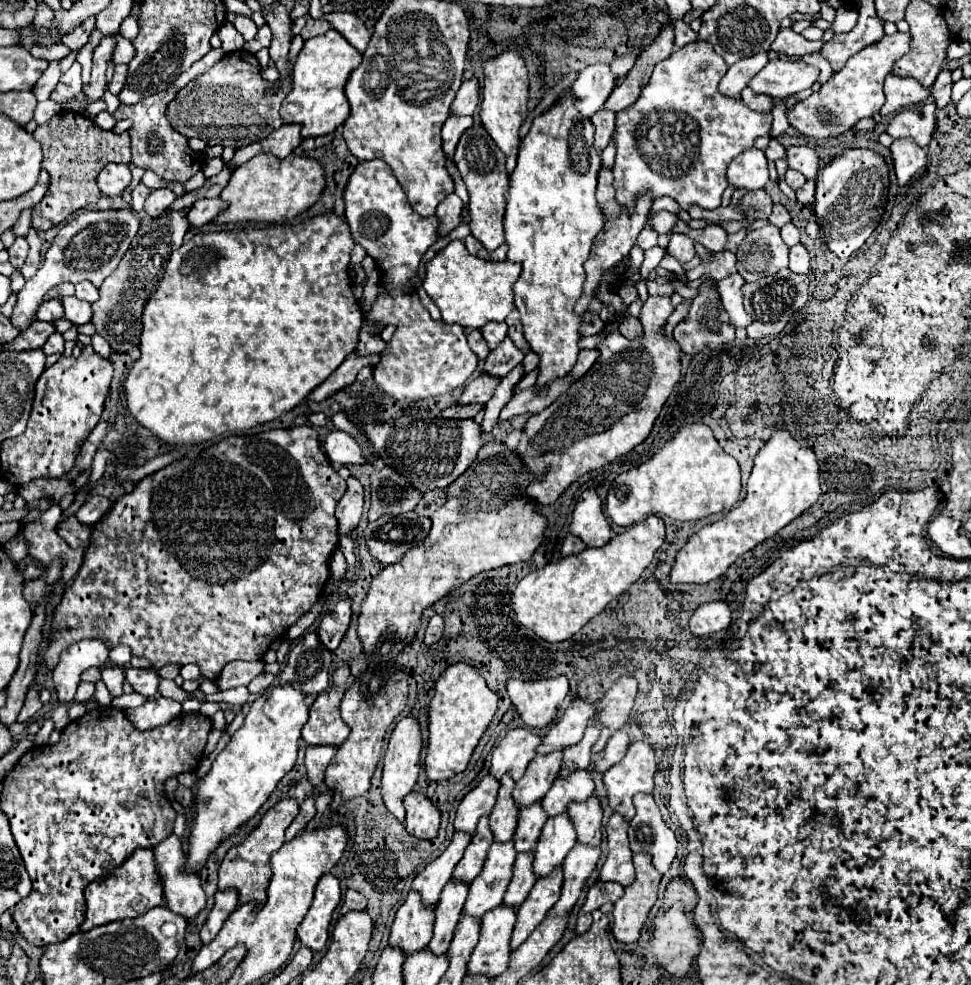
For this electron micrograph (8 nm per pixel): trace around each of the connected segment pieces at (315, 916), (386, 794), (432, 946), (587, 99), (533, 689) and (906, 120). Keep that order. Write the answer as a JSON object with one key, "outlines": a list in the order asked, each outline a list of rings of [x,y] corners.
{"outlines":[[[[323,874],[315,886],[313,904],[297,928],[297,938],[311,952],[317,952],[327,944],[331,914],[337,908],[339,900],[341,900],[339,880],[331,874]]],[[[407,714],[407,718],[401,718],[389,738],[387,752],[383,756],[383,778],[381,778],[381,794],[387,810],[403,822],[405,808],[403,798],[413,790],[417,784],[419,772],[421,772],[421,750],[423,750],[423,738],[421,738],[421,726],[413,714]]],[[[453,880],[449,886],[443,888],[441,898],[435,908],[435,924],[433,924],[433,938],[429,942],[429,950],[435,956],[445,954],[449,948],[449,942],[453,938],[455,924],[461,918],[461,910],[467,898],[467,886],[465,884],[455,884]]],[[[607,64],[587,66],[577,74],[577,80],[571,86],[571,94],[575,96],[575,108],[581,118],[591,118],[615,88],[615,78]]],[[[565,676],[537,682],[523,682],[511,678],[507,682],[507,692],[521,720],[529,728],[541,730],[555,720],[563,700],[567,698],[569,684]]],[[[925,102],[915,108],[905,108],[891,120],[887,132],[893,138],[911,136],[919,146],[925,148],[935,130],[935,108],[937,106],[933,102]]]]}

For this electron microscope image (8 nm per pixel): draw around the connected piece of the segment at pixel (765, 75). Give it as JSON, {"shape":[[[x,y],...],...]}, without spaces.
{"shape":[[[769,60],[769,64],[751,78],[749,88],[757,94],[767,94],[771,98],[785,98],[811,88],[817,76],[819,70],[803,62]]]}

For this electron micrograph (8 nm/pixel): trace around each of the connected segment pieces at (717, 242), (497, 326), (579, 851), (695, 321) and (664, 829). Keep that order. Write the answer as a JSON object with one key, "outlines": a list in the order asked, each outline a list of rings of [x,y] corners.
{"outlines":[[[[677,220],[677,224],[673,226],[673,232],[681,232],[687,234],[689,238],[697,240],[699,244],[703,244],[705,248],[713,250],[713,252],[723,252],[725,244],[727,244],[727,232],[719,226],[705,226],[705,228],[689,228],[683,220]]],[[[487,322],[483,328],[483,338],[487,342],[487,346],[493,350],[505,336],[507,336],[507,324],[505,322]]],[[[573,846],[573,850],[567,854],[563,862],[563,888],[561,898],[557,904],[547,912],[551,918],[559,918],[571,912],[577,898],[581,896],[581,890],[591,876],[601,850],[599,848],[587,848],[587,846]]],[[[705,274],[703,282],[701,282],[701,286],[697,290],[699,292],[691,302],[691,310],[689,310],[687,318],[683,322],[679,322],[675,326],[675,330],[673,330],[675,342],[687,354],[697,354],[709,344],[727,344],[727,342],[735,340],[735,328],[729,326],[729,314],[725,312],[725,308],[721,304],[721,296],[717,292],[717,280]]],[[[635,794],[635,816],[629,826],[629,842],[633,852],[649,852],[653,866],[665,874],[677,854],[677,838],[673,830],[663,822],[661,812],[651,794]]]]}

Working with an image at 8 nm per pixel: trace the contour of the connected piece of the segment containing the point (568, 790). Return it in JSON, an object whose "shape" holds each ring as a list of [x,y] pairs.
{"shape":[[[577,770],[577,774],[571,774],[569,780],[557,778],[549,794],[545,794],[545,798],[541,800],[541,806],[547,812],[547,818],[559,816],[567,810],[567,804],[585,802],[593,794],[593,788],[595,784],[589,778],[587,770]]]}

